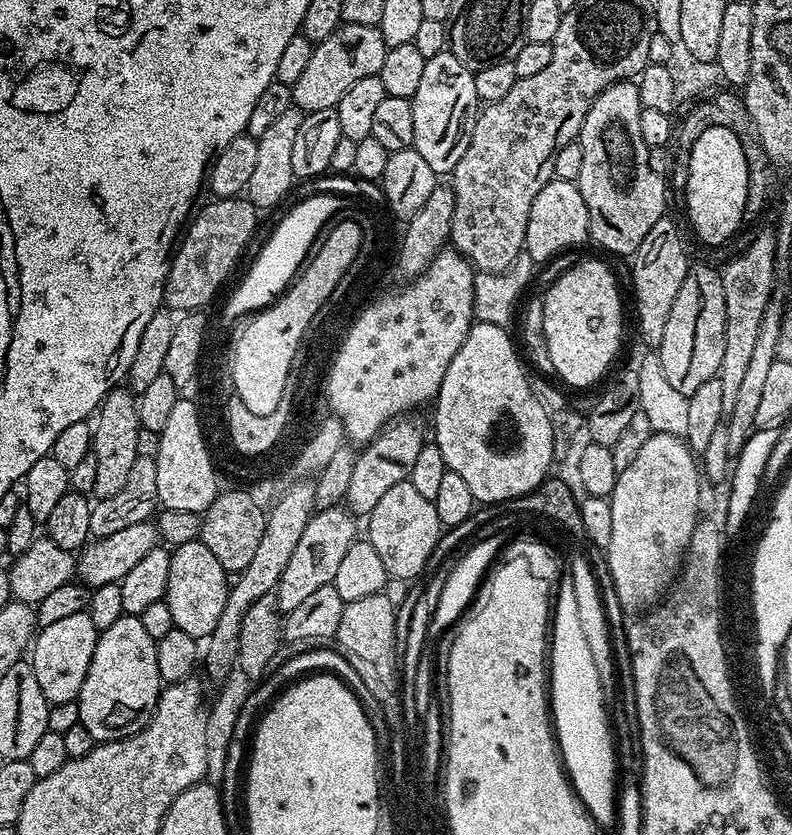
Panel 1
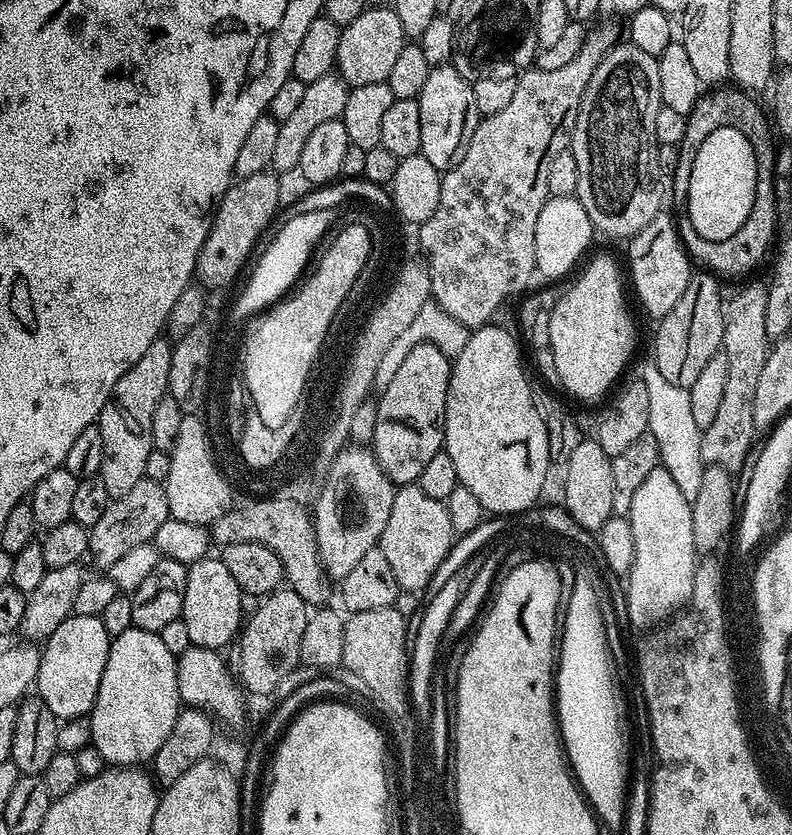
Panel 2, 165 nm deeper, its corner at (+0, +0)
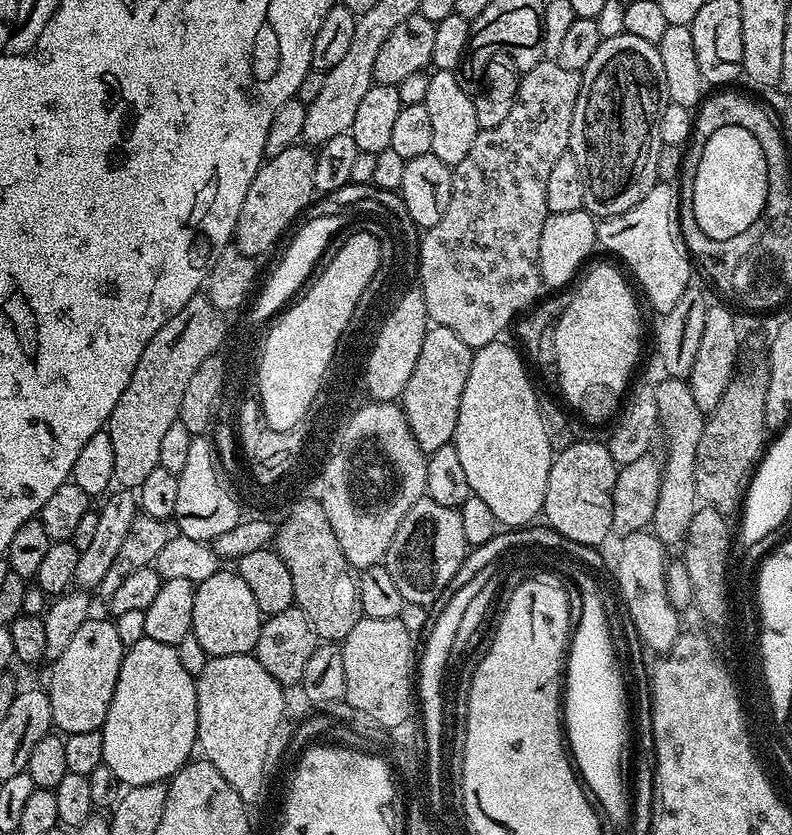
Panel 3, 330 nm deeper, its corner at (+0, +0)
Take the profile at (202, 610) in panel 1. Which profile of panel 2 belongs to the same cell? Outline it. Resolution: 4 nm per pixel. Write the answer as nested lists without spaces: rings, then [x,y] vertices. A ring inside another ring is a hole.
[[[205,558],[188,565],[186,578],[186,598],[180,611],[186,622],[190,642],[198,648],[224,650],[228,643],[235,641],[242,631],[242,621],[246,612],[240,609],[242,593],[238,582],[230,575],[230,570],[218,558]]]

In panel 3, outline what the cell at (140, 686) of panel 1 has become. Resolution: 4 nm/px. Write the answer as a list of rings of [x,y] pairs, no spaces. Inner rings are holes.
[[[143,636],[126,649],[103,726],[104,764],[129,788],[167,782],[189,763],[198,741],[196,677],[186,674],[175,647]]]

